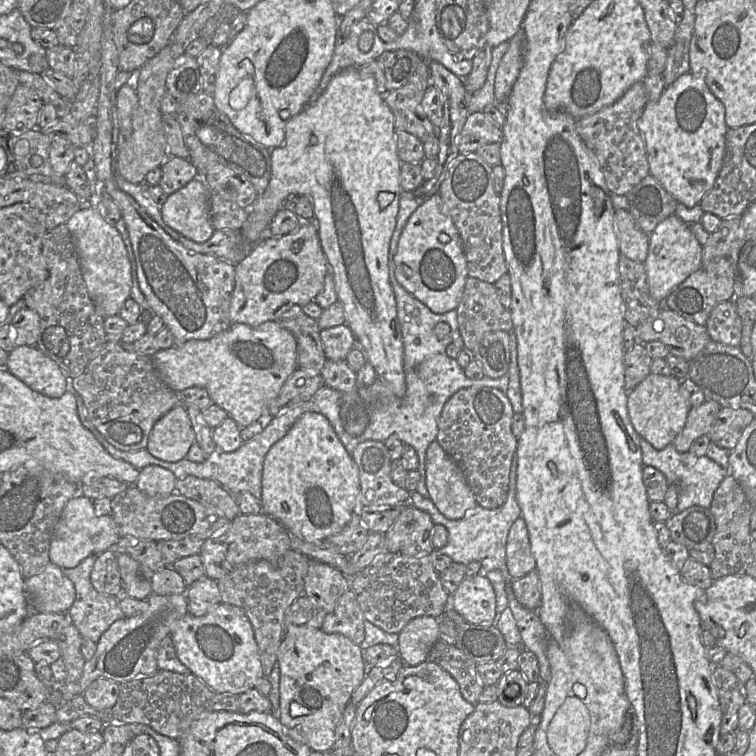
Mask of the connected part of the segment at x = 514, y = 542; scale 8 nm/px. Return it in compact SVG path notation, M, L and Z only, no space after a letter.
M522 516L512 524L509 530L506 543L506 563L510 580L522 578L536 569L528 529Z

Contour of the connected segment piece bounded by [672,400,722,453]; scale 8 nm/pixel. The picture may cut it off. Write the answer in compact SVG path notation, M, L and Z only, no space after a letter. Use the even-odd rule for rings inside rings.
M713 400L691 408L683 430L672 443L675 449L681 453L689 451L694 441L710 432L721 409L721 405Z

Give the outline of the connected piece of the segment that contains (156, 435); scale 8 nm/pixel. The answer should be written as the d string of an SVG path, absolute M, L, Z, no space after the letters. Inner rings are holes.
M180 404L168 411L155 423L148 437L147 450L157 459L174 463L187 457L194 442L196 442L196 437L186 406Z

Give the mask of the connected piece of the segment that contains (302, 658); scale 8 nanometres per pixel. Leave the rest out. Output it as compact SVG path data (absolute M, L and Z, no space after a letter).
M285 626L285 633L277 653L280 667L280 707L279 720L284 728L296 730L314 751L326 753L336 740L339 724L352 693L365 679L364 650L342 634L325 633L322 629L307 626Z

